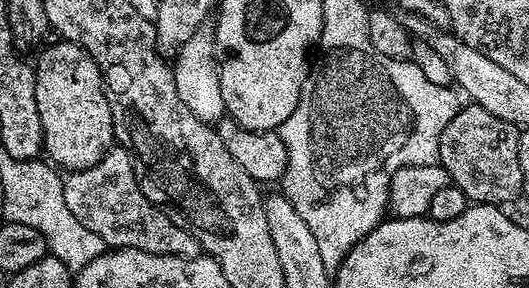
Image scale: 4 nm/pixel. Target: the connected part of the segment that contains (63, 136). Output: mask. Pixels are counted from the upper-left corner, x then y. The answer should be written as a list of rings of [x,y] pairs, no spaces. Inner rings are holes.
[[[63,42],[43,47],[41,52],[38,64],[36,60],[34,77],[36,110],[40,110],[45,155],[59,169],[66,168],[70,172],[96,166],[96,162],[100,162],[115,143],[112,110],[106,97],[106,85],[102,82],[102,72],[78,44]]]

